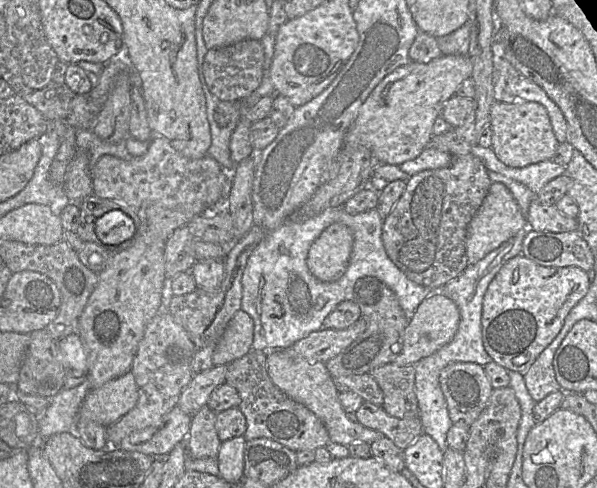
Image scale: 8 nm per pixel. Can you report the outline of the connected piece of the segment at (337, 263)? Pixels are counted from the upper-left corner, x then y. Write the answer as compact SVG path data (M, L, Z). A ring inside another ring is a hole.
M342 223L328 226L309 248L306 263L320 281L333 282L346 271L353 248L353 235Z

